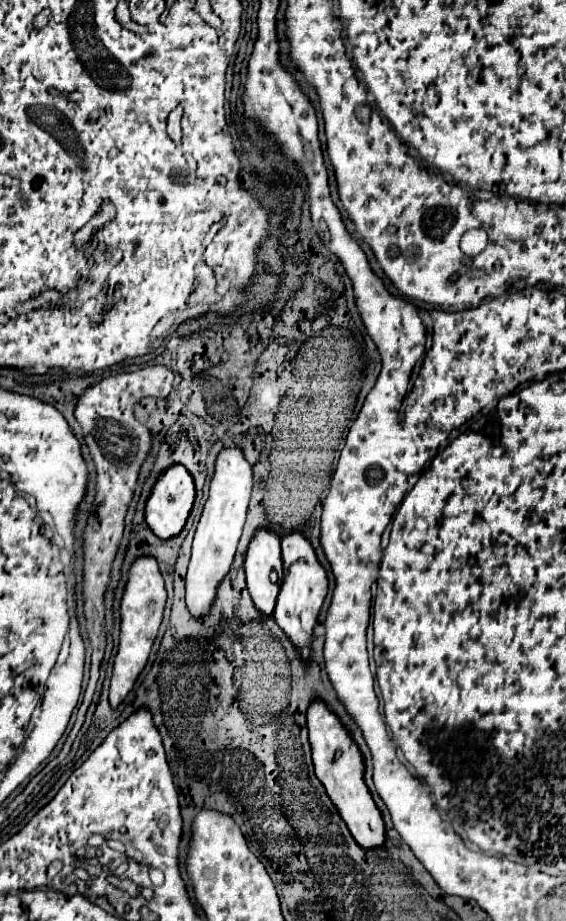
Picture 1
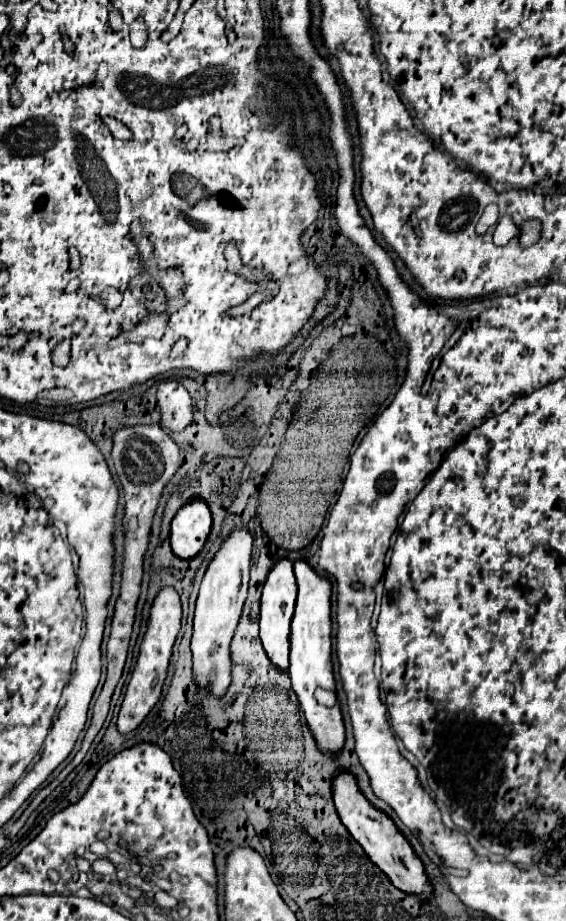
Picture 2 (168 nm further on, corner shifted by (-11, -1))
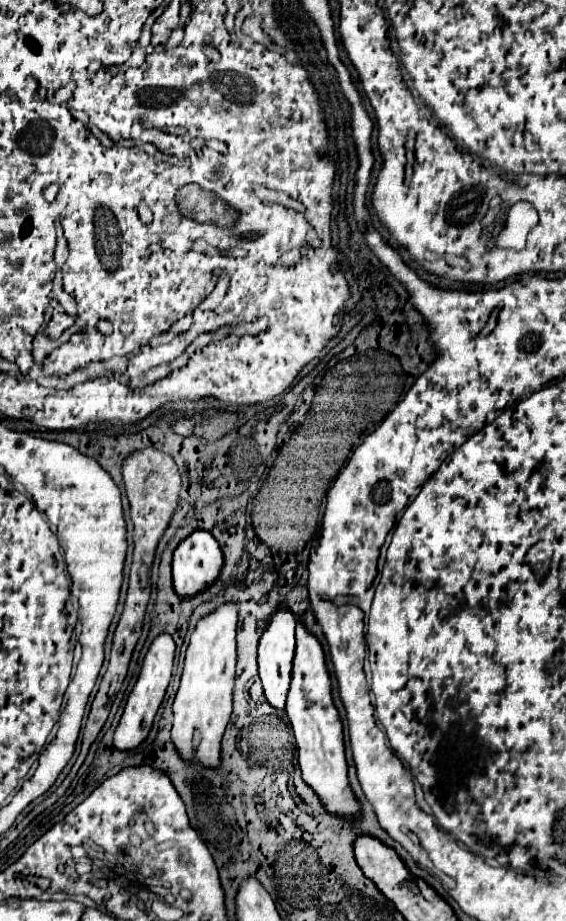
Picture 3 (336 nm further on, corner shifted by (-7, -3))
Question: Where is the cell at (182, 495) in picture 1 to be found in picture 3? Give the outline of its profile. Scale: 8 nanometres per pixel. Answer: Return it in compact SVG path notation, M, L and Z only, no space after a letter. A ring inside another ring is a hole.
M195 530L187 536L173 554L173 588L179 598L191 598L215 584L223 568L223 552L217 540L207 530Z

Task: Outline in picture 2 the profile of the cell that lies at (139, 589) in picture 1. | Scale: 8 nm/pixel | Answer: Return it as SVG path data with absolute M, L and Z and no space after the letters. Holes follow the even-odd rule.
M165 586L157 592L151 610L149 610L149 622L147 622L147 632L143 636L141 642L141 650L139 650L139 658L135 664L135 670L131 674L121 710L119 710L119 718L117 718L117 728L119 732L131 732L135 730L143 718L149 714L149 710L155 706L155 702L161 696L161 686L165 682L167 676L167 666L169 666L169 658L171 658L171 650L175 644L175 638L179 634L181 628L181 602L179 602L179 594L173 586Z

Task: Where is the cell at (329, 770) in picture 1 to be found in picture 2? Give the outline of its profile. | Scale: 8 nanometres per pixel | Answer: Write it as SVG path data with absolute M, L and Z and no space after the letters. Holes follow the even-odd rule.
M343 770L343 772L339 772L339 776L335 776L335 780L333 780L333 800L335 800L341 822L347 826L351 836L363 846L363 850L367 852L371 862L377 864L391 878L391 882L395 886L399 886L399 890L419 894L419 898L425 898L425 900L431 898L431 884L427 880L427 874L423 870L421 860L415 856L415 852L411 848L411 844L397 830L393 820L385 812L375 808L365 798L365 794L357 786L357 778L351 772Z

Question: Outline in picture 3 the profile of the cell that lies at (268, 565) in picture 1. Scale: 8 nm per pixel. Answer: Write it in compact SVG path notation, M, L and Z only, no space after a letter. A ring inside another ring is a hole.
M281 608L273 614L259 642L259 678L263 684L263 694L267 702L277 710L285 710L285 702L287 702L287 690L291 682L291 668L295 656L295 624L297 624L295 616L289 610Z

